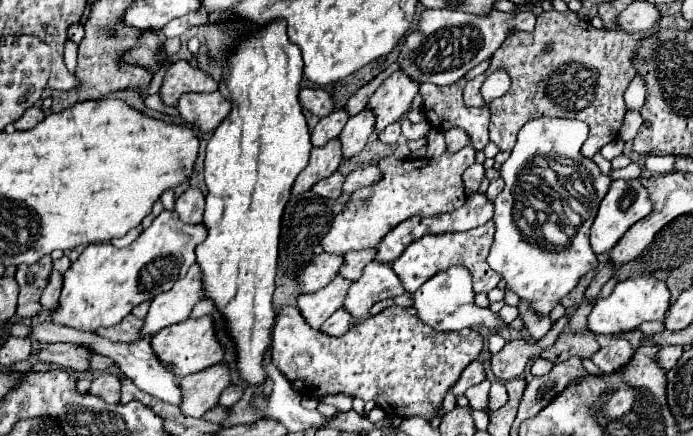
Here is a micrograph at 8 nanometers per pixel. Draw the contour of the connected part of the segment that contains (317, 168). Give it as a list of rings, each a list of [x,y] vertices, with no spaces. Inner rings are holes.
[[[339,138],[329,140],[321,148],[313,148],[307,168],[297,176],[297,180],[293,184],[293,194],[299,196],[299,194],[311,190],[311,186],[315,182],[331,176],[339,168],[341,162],[343,162],[343,152],[341,152]]]

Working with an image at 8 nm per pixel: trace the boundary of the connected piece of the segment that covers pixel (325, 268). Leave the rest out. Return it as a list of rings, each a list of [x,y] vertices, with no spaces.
[[[321,252],[299,274],[299,280],[297,280],[299,292],[305,294],[305,292],[317,292],[317,290],[325,288],[339,274],[341,264],[343,264],[343,256],[333,256],[329,252]]]

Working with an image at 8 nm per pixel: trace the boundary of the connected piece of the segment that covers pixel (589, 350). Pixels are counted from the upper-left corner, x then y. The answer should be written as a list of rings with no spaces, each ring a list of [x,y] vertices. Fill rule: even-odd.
[[[565,326],[563,332],[559,334],[557,342],[553,344],[553,348],[545,350],[541,356],[557,364],[557,362],[563,362],[563,360],[567,360],[571,356],[589,358],[591,354],[595,354],[597,348],[599,348],[597,338],[589,328],[575,330],[571,326]]]

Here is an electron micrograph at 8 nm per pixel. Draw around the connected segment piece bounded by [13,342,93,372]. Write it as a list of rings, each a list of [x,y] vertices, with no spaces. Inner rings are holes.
[[[49,344],[49,348],[41,350],[39,354],[31,354],[25,362],[19,362],[13,366],[15,372],[25,372],[31,370],[31,366],[35,362],[55,362],[63,368],[71,368],[71,370],[87,370],[89,368],[89,360],[91,360],[93,352],[89,352],[89,348],[79,346],[79,344]]]

